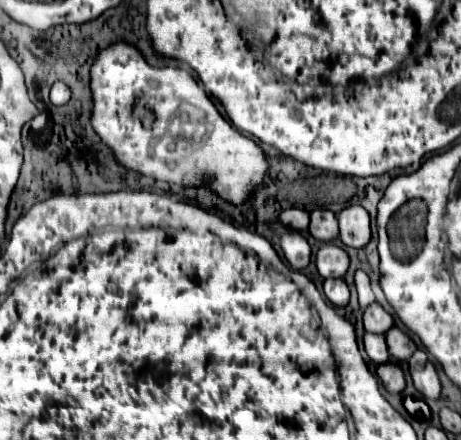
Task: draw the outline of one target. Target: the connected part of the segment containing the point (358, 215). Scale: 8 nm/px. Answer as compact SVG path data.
M350 205L338 215L340 239L348 247L364 247L370 241L370 215L360 205Z

